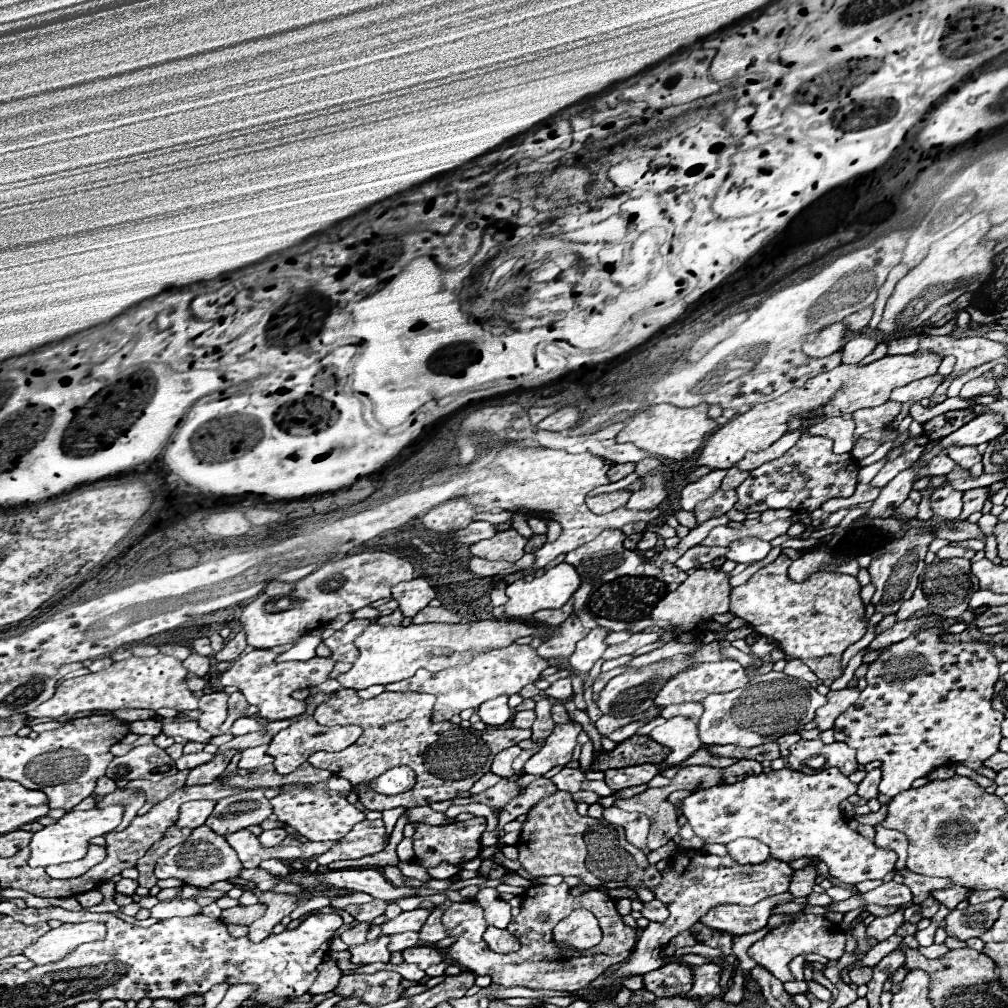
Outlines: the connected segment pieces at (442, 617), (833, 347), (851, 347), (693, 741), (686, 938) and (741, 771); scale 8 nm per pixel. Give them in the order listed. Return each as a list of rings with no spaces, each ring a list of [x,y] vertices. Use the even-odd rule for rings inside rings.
[[[427,606],[427,608],[423,608],[415,618],[413,618],[413,622],[417,622],[417,624],[421,624],[421,622],[459,622],[461,618],[455,614],[455,612],[449,612],[449,610],[445,610],[445,608],[431,608],[431,606]]]
[[[837,322],[837,324],[831,324],[831,326],[823,328],[815,336],[815,340],[805,342],[803,344],[803,354],[807,354],[809,358],[825,358],[825,356],[841,350],[845,340],[847,340],[845,326],[841,322]]]
[[[857,334],[853,336],[845,346],[843,346],[843,362],[845,364],[857,364],[861,362],[867,354],[873,352],[873,348],[877,346],[877,342],[865,334]]]
[[[685,716],[669,718],[665,724],[657,726],[649,734],[655,742],[671,748],[671,754],[665,758],[665,764],[675,766],[687,760],[695,750],[701,748],[701,740],[697,734],[697,722]]]
[[[683,930],[683,932],[677,934],[675,938],[671,938],[671,942],[664,947],[663,956],[670,958],[681,946],[693,946],[693,944],[697,944],[697,942],[699,942],[699,940],[697,940],[697,936],[695,936],[693,930]]]
[[[739,760],[733,766],[723,768],[723,782],[725,784],[735,784],[749,774],[753,774],[753,776],[761,774],[761,764],[755,762],[755,760]]]

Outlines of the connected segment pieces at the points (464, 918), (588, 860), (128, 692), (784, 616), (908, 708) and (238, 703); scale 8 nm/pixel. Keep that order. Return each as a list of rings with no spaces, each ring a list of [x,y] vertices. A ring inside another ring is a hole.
[[[563,882],[559,886],[547,886],[537,884],[527,888],[523,894],[521,914],[511,920],[509,930],[513,936],[517,936],[521,942],[521,950],[515,954],[495,954],[487,948],[487,942],[483,940],[483,932],[487,928],[487,922],[483,918],[481,906],[473,906],[471,902],[445,902],[443,904],[443,924],[449,928],[451,936],[457,936],[457,942],[447,948],[447,960],[469,968],[477,976],[491,976],[493,984],[501,986],[523,986],[533,990],[556,990],[577,992],[585,988],[589,982],[593,982],[599,974],[603,974],[609,966],[623,962],[631,956],[631,950],[635,948],[635,928],[629,928],[623,924],[619,912],[615,910],[615,902],[603,894],[603,892],[585,892],[581,896],[571,896],[569,886]],[[577,908],[587,908],[593,912],[593,916],[599,920],[599,926],[603,930],[603,940],[591,948],[591,950],[569,950],[569,948],[557,948],[553,942],[552,931],[559,920],[569,916]],[[545,916],[547,919],[545,920]],[[525,934],[525,935],[523,935]]]
[[[557,792],[549,798],[543,798],[527,816],[521,830],[521,842],[517,844],[519,862],[531,876],[577,876],[589,888],[605,886],[605,888],[621,888],[621,886],[657,886],[659,884],[659,870],[649,864],[643,850],[635,848],[625,840],[625,830],[619,826],[607,824],[603,818],[579,816],[575,802],[569,792]]]
[[[157,654],[151,658],[129,658],[129,660],[121,660],[121,662],[113,662],[109,668],[97,672],[97,674],[87,674],[81,678],[73,678],[73,680],[65,680],[61,684],[61,688],[53,694],[53,698],[49,698],[47,702],[43,702],[41,706],[37,706],[35,710],[31,710],[31,718],[61,718],[61,716],[73,716],[79,712],[93,712],[93,710],[107,710],[107,712],[115,712],[121,708],[149,708],[149,710],[159,710],[159,708],[175,708],[175,710],[195,710],[197,708],[197,698],[193,696],[193,692],[187,688],[187,670],[183,668],[183,664],[173,658],[173,656],[165,656],[165,654]]]
[[[781,554],[773,564],[755,572],[745,584],[731,590],[731,614],[743,618],[753,626],[755,632],[767,636],[777,642],[777,646],[791,658],[803,660],[821,680],[837,680],[843,674],[841,656],[853,642],[861,640],[867,630],[865,618],[865,604],[859,596],[861,586],[855,576],[847,574],[833,574],[833,572],[813,572],[803,582],[795,582],[789,578],[787,570],[791,560]]]
[[[929,628],[907,640],[885,648],[885,652],[869,664],[865,674],[867,688],[861,692],[855,704],[851,704],[835,720],[835,740],[847,742],[857,750],[857,762],[867,764],[871,760],[881,760],[883,780],[879,792],[887,796],[897,796],[911,788],[911,782],[927,776],[933,768],[945,764],[959,764],[965,760],[987,760],[999,750],[1003,712],[991,708],[993,688],[999,678],[999,662],[993,656],[991,644],[985,642],[939,642],[943,628]]]
[[[233,692],[233,694],[229,696],[229,716],[227,716],[227,720],[219,726],[219,730],[221,730],[221,732],[227,732],[227,730],[231,728],[231,724],[233,724],[239,716],[255,716],[257,712],[259,712],[259,708],[247,704],[241,692]]]

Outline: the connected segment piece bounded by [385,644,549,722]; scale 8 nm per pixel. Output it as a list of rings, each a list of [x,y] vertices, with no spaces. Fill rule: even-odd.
[[[511,644],[505,648],[495,648],[483,654],[477,654],[469,664],[441,670],[441,672],[429,672],[429,670],[419,670],[413,678],[407,678],[397,684],[387,684],[385,690],[391,692],[431,692],[437,696],[435,708],[433,708],[433,720],[443,722],[449,720],[451,716],[461,714],[465,708],[479,708],[485,700],[497,698],[499,694],[515,694],[523,686],[537,682],[541,672],[549,666],[549,662],[541,660],[537,650],[531,646],[519,646]]]

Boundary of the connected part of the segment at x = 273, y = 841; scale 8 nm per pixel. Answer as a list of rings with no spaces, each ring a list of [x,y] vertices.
[[[277,828],[277,830],[265,830],[259,836],[259,840],[261,840],[263,846],[277,846],[285,836],[287,836],[287,832],[283,828]]]

